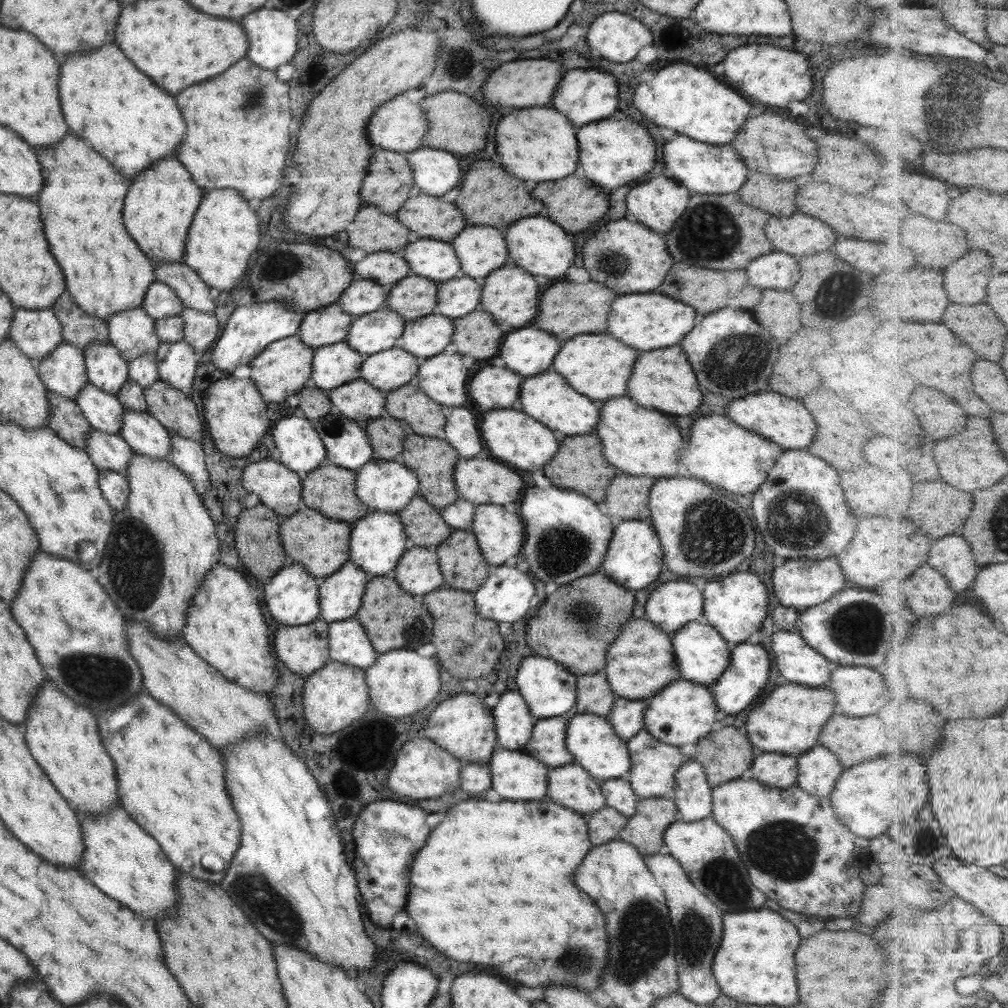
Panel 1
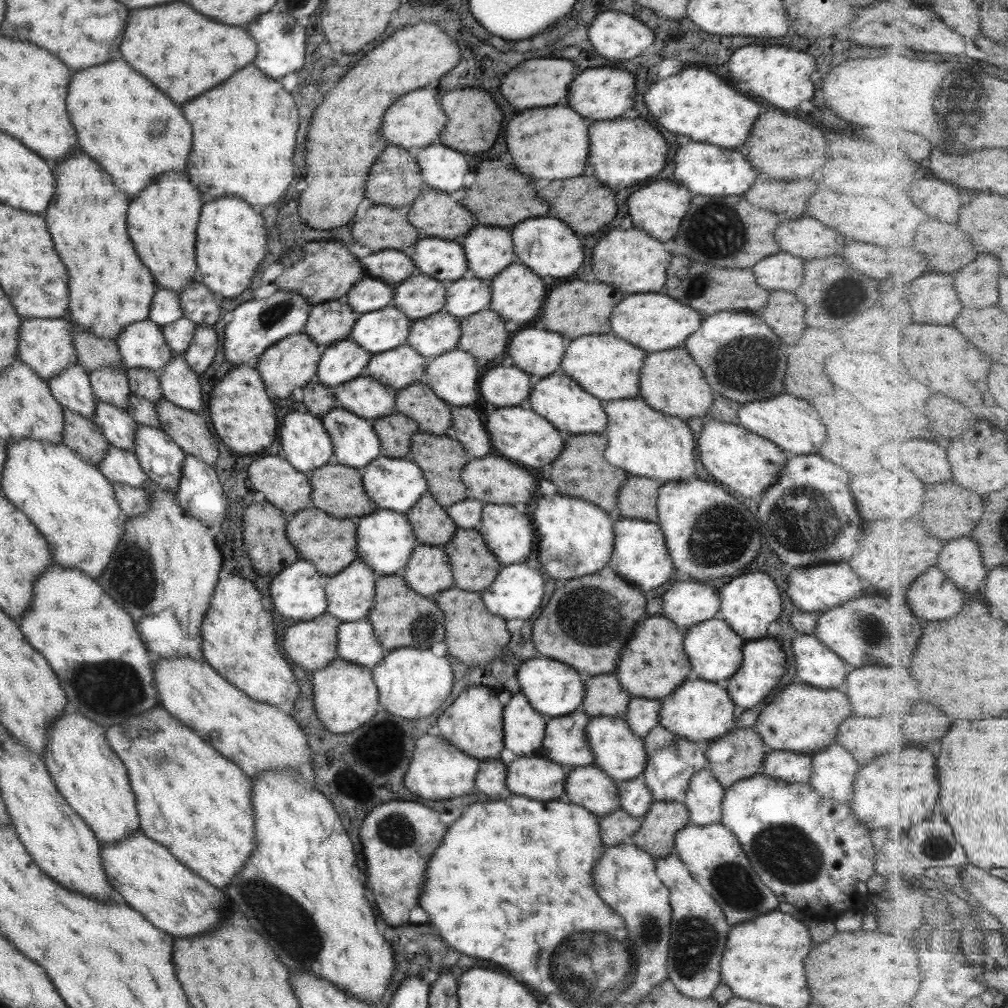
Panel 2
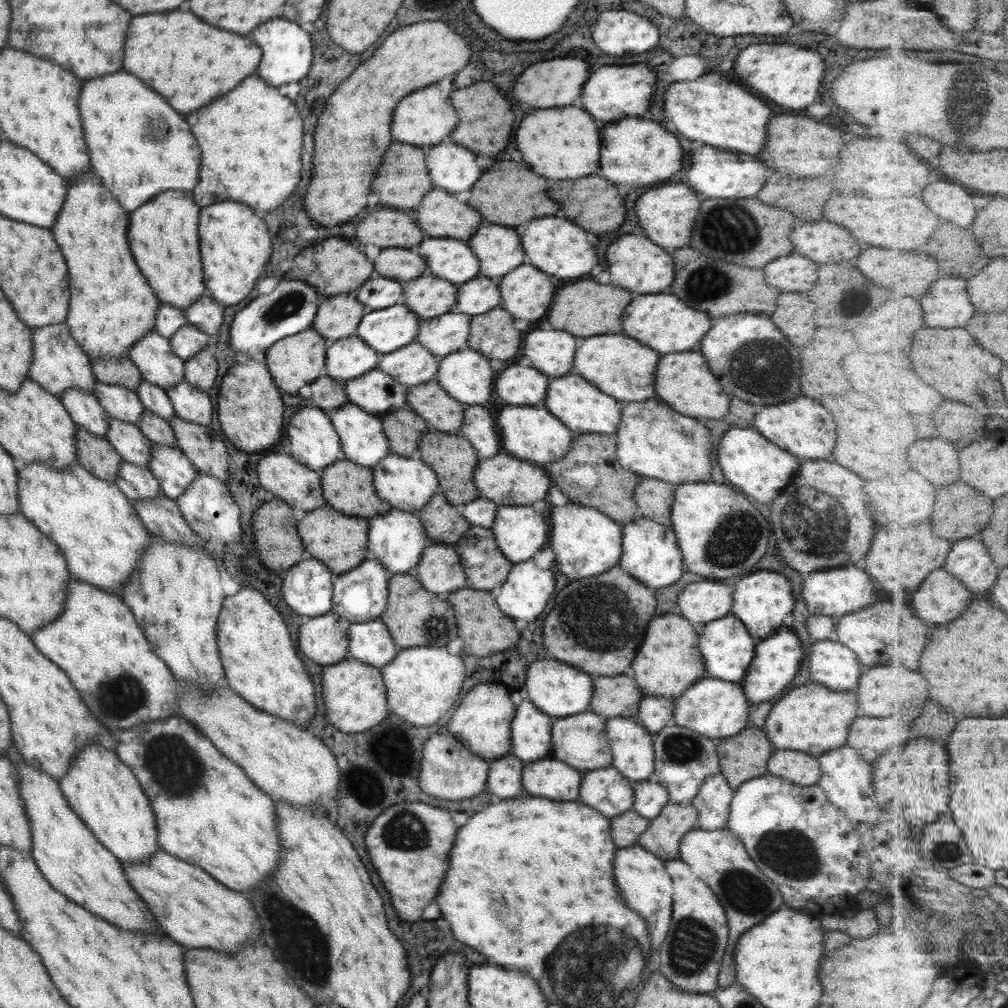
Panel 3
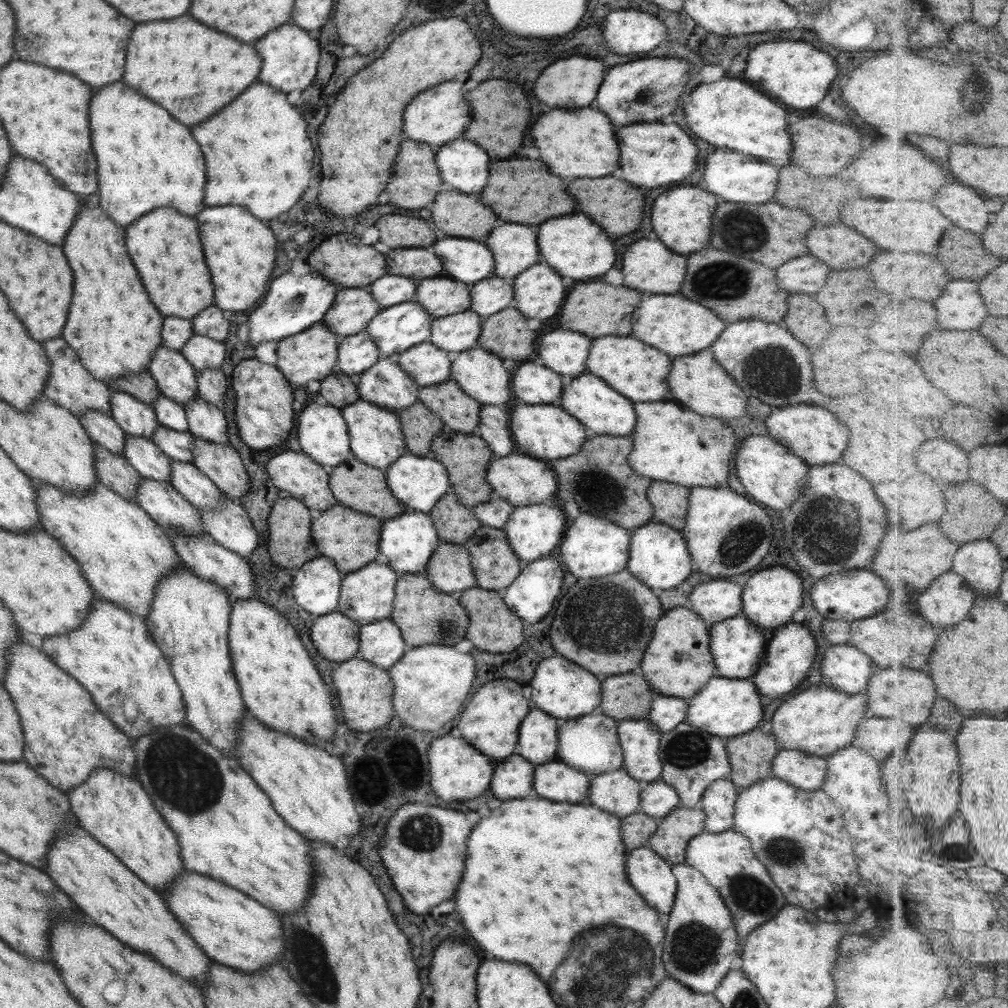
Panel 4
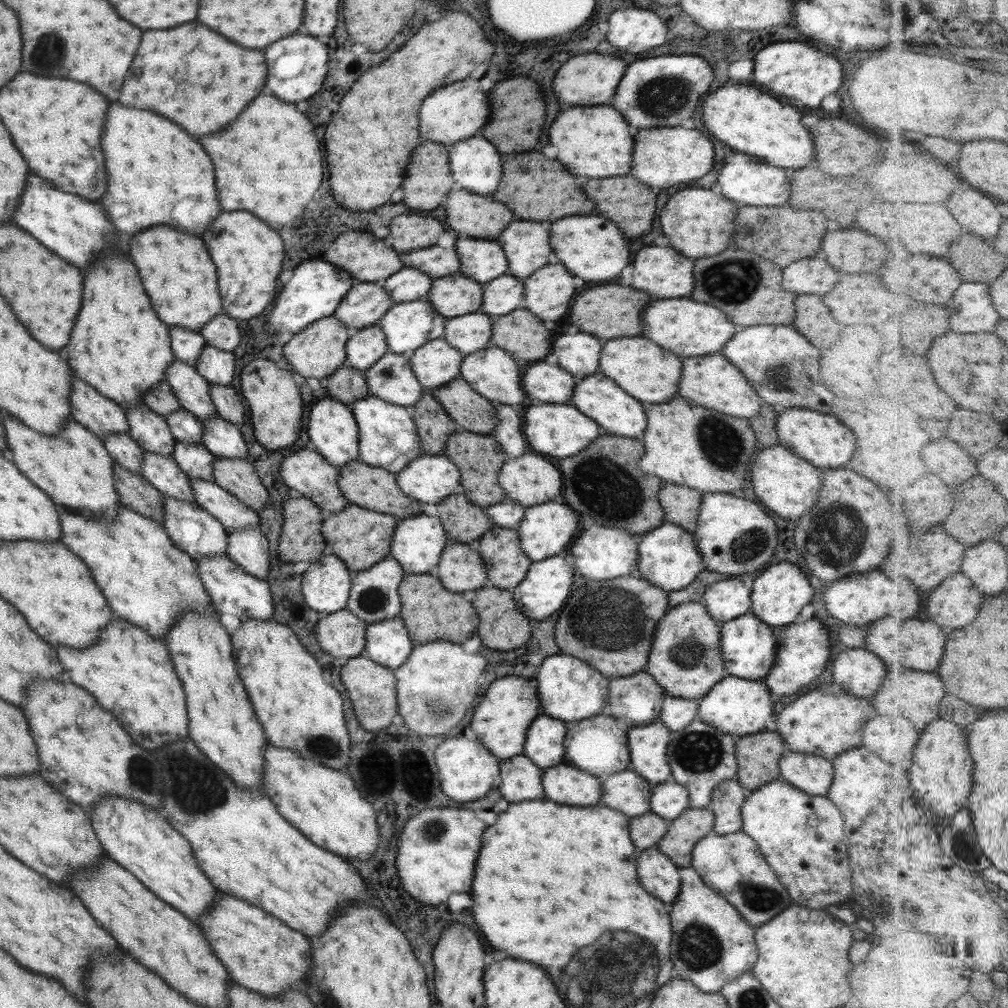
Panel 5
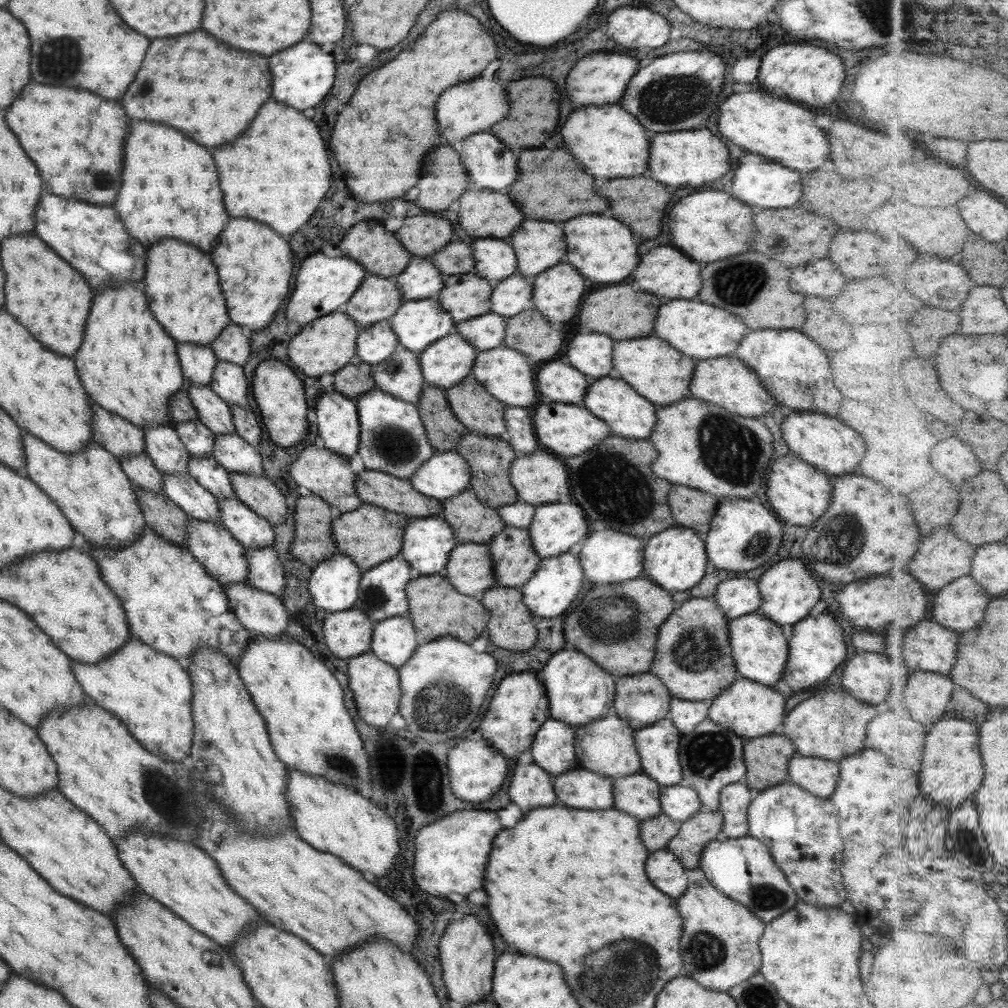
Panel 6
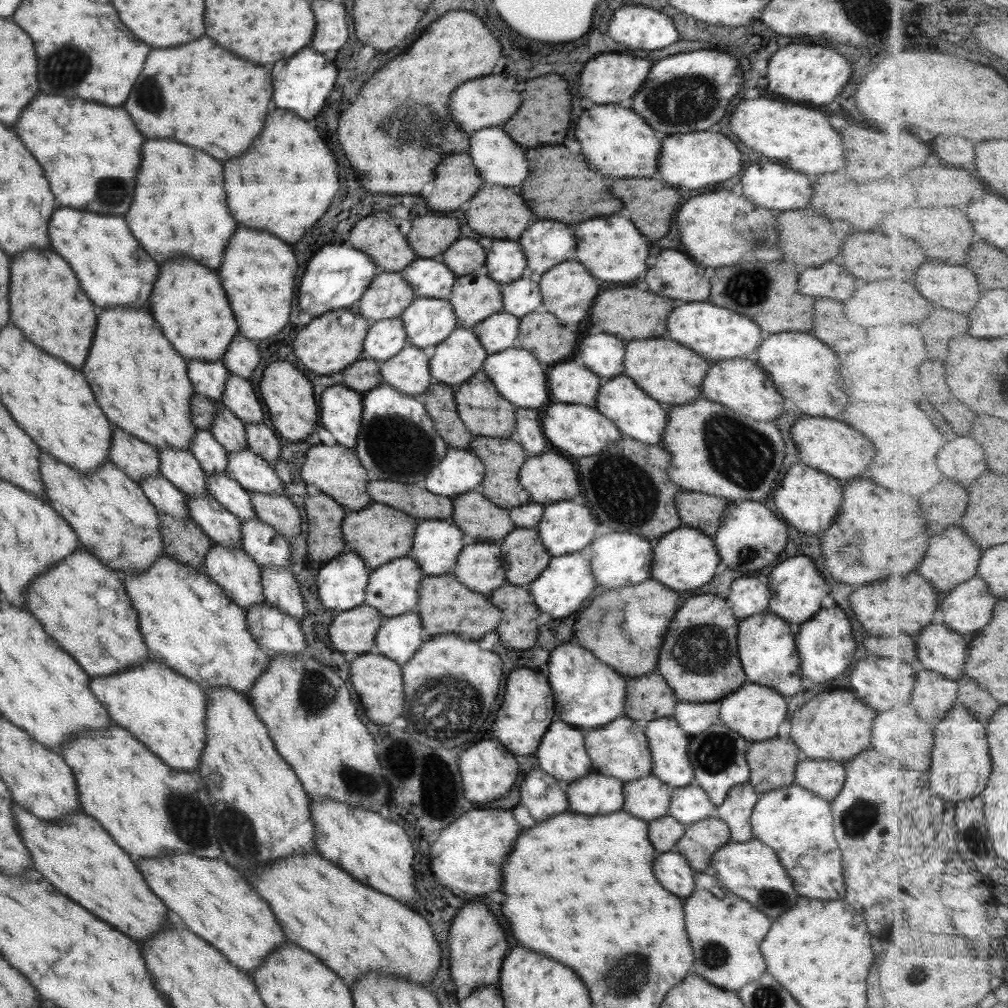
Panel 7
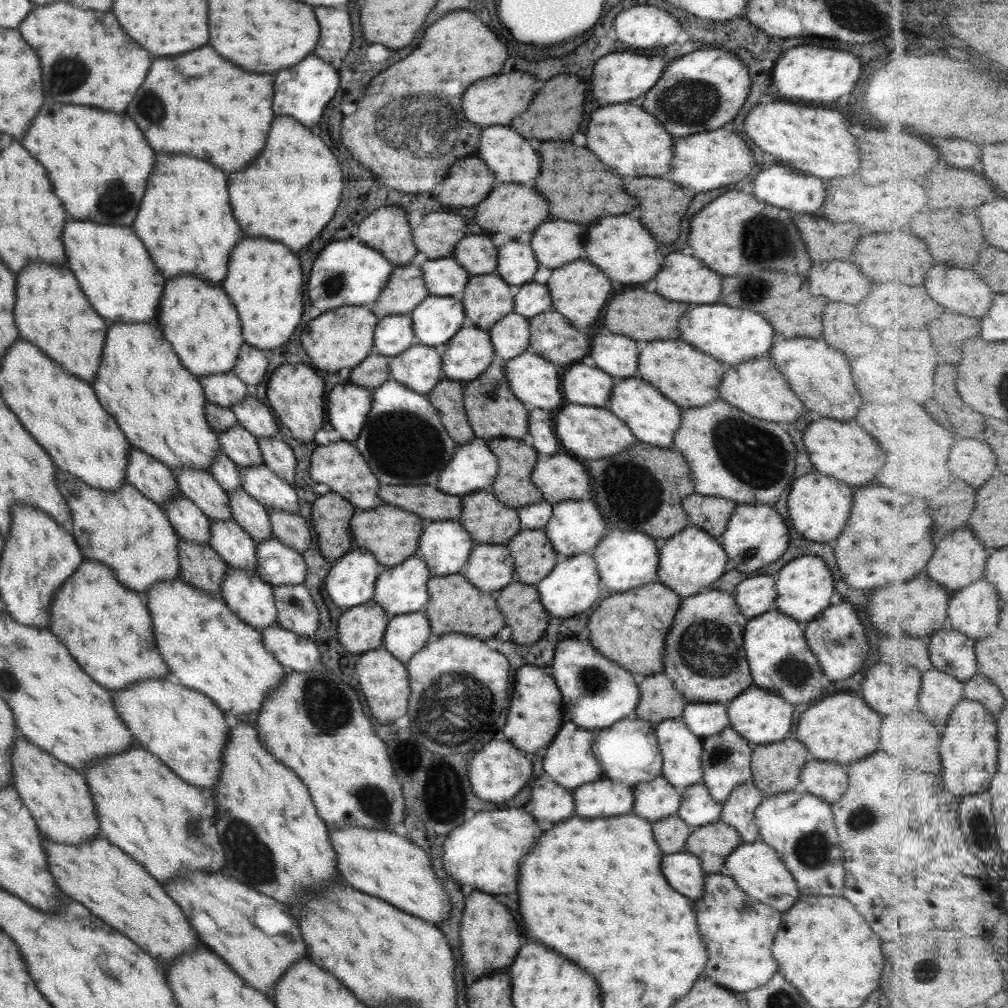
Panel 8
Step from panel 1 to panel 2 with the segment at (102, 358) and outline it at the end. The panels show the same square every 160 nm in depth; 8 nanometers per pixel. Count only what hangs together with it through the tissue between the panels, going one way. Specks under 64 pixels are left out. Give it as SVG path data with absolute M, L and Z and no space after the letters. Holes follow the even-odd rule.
M100 366L88 374L88 379L96 399L112 404L117 408L126 408L126 400L131 392L126 373L121 369Z

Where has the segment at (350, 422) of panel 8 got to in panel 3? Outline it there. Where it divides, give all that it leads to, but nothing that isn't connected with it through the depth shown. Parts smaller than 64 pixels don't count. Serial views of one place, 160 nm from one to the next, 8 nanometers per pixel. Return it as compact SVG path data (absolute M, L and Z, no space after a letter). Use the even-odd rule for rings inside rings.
M316 406L302 407L297 413L291 415L289 425L285 428L285 434L287 434L290 446L288 455L295 462L305 465L318 474L321 474L322 469L329 464L344 458L340 449L339 437L328 419L328 414Z

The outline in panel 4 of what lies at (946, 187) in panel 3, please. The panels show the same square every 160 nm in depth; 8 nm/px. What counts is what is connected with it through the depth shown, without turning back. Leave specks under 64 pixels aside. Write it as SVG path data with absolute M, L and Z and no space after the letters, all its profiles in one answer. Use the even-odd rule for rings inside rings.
M943 186L935 194L933 204L941 208L943 214L951 218L957 226L963 226L967 230L983 232L989 224L989 210L985 206L985 200L969 186Z

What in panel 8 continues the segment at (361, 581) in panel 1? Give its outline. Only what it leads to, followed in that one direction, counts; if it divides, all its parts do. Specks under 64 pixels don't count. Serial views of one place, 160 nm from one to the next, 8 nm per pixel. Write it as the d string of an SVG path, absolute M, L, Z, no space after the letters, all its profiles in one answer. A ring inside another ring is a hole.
M411 555L401 564L380 569L374 582L371 599L386 612L388 620L392 616L423 610L421 606L424 606L428 599L425 582L429 580L429 577L431 577L431 574L428 571L427 565L423 564L423 559L417 555Z

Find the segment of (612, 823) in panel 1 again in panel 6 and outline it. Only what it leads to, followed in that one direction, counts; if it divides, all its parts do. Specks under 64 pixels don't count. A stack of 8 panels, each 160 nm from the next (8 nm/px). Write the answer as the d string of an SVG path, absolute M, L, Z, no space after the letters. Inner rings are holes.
M659 813L639 823L639 838L649 852L661 850L665 848L669 839L675 836L679 825L665 814Z

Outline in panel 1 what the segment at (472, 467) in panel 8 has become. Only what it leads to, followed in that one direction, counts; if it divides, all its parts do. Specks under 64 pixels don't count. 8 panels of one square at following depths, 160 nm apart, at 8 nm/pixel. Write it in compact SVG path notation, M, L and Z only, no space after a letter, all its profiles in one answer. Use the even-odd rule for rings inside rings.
M372 459L367 461L361 468L355 472L355 496L369 508L370 511L379 511L385 513L397 513L409 502L409 499L417 495L418 481L416 474L403 464L394 461L385 461L381 459Z

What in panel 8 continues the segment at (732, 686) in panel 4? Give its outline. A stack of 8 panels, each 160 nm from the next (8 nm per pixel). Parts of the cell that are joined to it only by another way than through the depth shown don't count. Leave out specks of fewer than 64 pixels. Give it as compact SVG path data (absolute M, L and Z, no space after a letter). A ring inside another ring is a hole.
M761 688L743 690L735 700L731 700L726 706L728 726L735 732L739 732L752 747L781 741L793 722L791 706L774 693L767 694Z

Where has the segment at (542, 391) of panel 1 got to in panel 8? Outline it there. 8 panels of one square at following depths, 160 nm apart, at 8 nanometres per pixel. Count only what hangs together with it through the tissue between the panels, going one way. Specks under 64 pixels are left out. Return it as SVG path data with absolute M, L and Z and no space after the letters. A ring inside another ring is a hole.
M631 376L617 380L619 384L611 387L608 400L608 410L631 431L637 441L645 444L672 449L672 440L675 429L679 426L681 408L667 400L656 388L639 376Z

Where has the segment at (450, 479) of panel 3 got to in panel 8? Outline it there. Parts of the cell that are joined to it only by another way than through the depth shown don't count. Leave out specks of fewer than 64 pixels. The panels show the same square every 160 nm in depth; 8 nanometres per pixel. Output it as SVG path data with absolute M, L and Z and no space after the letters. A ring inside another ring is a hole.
M497 438L485 440L487 448L495 456L497 461L497 472L495 480L489 486L489 491L507 507L516 509L529 506L542 499L541 493L534 488L529 480L532 466L537 459L535 449L527 441L515 438Z

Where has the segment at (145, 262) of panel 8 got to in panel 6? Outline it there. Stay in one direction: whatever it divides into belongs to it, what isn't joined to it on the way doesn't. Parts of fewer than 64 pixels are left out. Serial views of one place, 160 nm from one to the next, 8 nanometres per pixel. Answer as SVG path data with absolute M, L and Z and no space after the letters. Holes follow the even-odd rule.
M41 194L41 196L39 196L39 204L37 204L37 208L35 208L35 214L33 214L33 224L35 224L35 228L33 228L33 234L35 234L35 236L37 236L37 238L41 238L41 240L43 240L43 242L45 242L45 244L47 244L47 246L49 246L49 248L51 248L51 250L53 250L53 252L55 252L55 254L57 254L57 256L59 256L59 258L63 258L63 260L65 260L65 262L67 262L67 264L71 264L71 268L75 268L75 270L77 270L77 272L79 272L79 274L81 274L81 276L83 276L83 278L85 278L85 280L87 280L87 284L89 284L89 286L91 286L91 288L93 288L93 290L97 290L97 288L105 288L105 286L111 286L111 284L119 284L119 282L125 282L125 280L129 280L129 282L139 282L139 280L141 280L141 278L143 278L143 272L145 272L145 268L143 268L143 266L145 266L145 248L141 248L141 246L139 246L139 242L135 242L135 240L133 240L133 238L131 238L131 236L127 236L127 232L125 232L125 230L123 230L123 224L121 224L121 220L119 220L119 216L117 216L117 212L115 212L115 210L113 210L113 208L109 208L109 206L103 206L103 207L101 207L101 206L99 206L99 207L97 207L97 206L95 206L95 205L91 205L91 204L86 204L86 203L83 203L83 202L82 202L82 201L75 201L75 200L65 200L65 198L59 198L59 196L51 196L51 194ZM111 262L113 262L113 264L115 264L115 274L111 274L111 272L107 272L107 268L109 268L109 266L111 266Z

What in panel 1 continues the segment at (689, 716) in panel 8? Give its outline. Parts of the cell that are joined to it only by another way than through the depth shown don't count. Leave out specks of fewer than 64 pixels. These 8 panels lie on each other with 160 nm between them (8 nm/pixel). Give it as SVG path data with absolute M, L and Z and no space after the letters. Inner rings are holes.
M616 697L613 702L613 708L607 715L608 723L611 725L613 732L618 736L619 740L627 743L638 730L643 726L643 708L645 708L645 700L627 700L625 698Z

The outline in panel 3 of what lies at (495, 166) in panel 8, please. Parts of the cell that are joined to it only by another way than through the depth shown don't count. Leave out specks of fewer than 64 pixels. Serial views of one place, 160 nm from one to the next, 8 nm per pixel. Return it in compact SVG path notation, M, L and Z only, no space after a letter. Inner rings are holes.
M449 140L422 149L431 182L433 182L435 186L443 188L447 194L455 194L455 192L469 190L471 184L473 184L473 182L479 178L479 174L481 174L481 170L479 170L479 168L475 166L475 162L473 162L473 154L466 148L461 148L461 146L457 146L457 144Z

